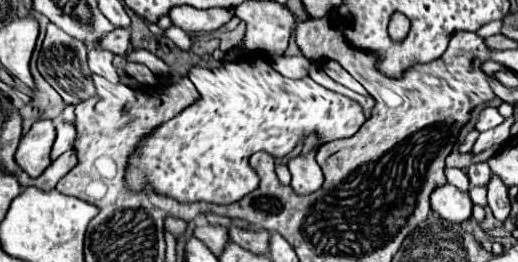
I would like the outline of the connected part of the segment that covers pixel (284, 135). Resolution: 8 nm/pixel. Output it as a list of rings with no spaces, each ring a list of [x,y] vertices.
[[[261,54],[241,56],[233,62],[223,62],[223,66],[213,70],[207,68],[189,70],[189,78],[201,94],[199,100],[195,100],[175,118],[151,130],[135,146],[135,150],[127,158],[125,168],[127,190],[143,192],[151,188],[157,194],[169,196],[183,204],[191,202],[231,204],[235,200],[241,200],[259,184],[259,177],[249,165],[249,156],[253,152],[263,150],[269,152],[271,156],[285,156],[309,134],[319,134],[323,142],[331,142],[355,134],[365,122],[363,110],[357,102],[319,86],[311,78],[299,80],[285,78],[273,68],[271,60],[265,60],[265,56]]]

